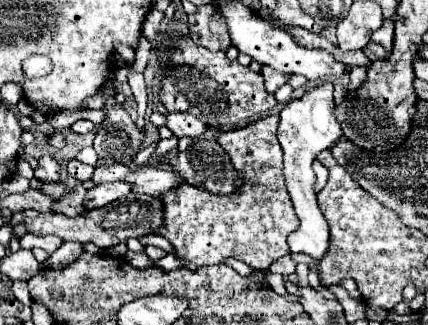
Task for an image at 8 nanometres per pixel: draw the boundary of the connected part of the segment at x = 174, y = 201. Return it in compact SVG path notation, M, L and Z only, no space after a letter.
M267 116L245 128L215 134L243 180L235 194L211 194L183 182L161 196L165 212L159 236L171 242L173 254L185 268L199 270L235 258L255 270L267 270L275 260L289 254L287 236L299 226L299 218L283 182L283 150L277 142L277 124L277 116Z

